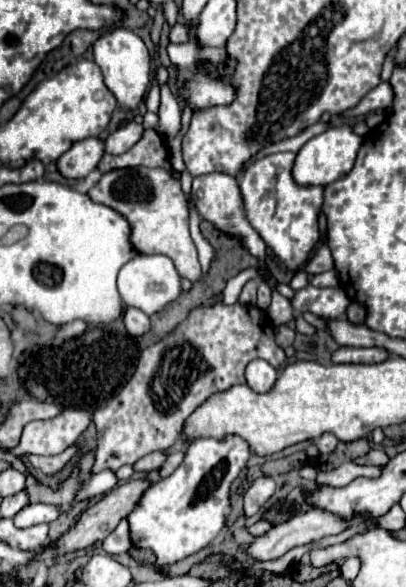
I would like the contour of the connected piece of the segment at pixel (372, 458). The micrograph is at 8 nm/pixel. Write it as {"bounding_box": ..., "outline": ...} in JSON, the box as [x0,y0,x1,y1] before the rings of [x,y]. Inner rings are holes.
{"bounding_box":[356,447,390,467],"outline":[[[378,447],[368,451],[368,455],[356,459],[356,463],[360,463],[360,465],[380,465],[380,467],[384,467],[388,461],[390,461],[390,457],[386,455],[386,451],[382,451]]]}

